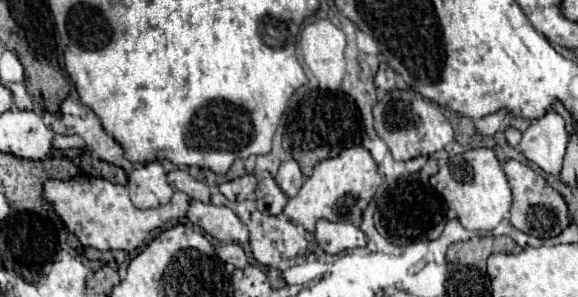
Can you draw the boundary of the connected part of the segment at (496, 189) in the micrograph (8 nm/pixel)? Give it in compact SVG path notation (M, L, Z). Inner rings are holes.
M489 148L467 150L459 156L453 156L439 172L431 178L433 188L445 198L447 206L457 212L459 222L467 230L493 230L503 218L509 218L511 208L511 188L507 176L497 160L495 152Z

